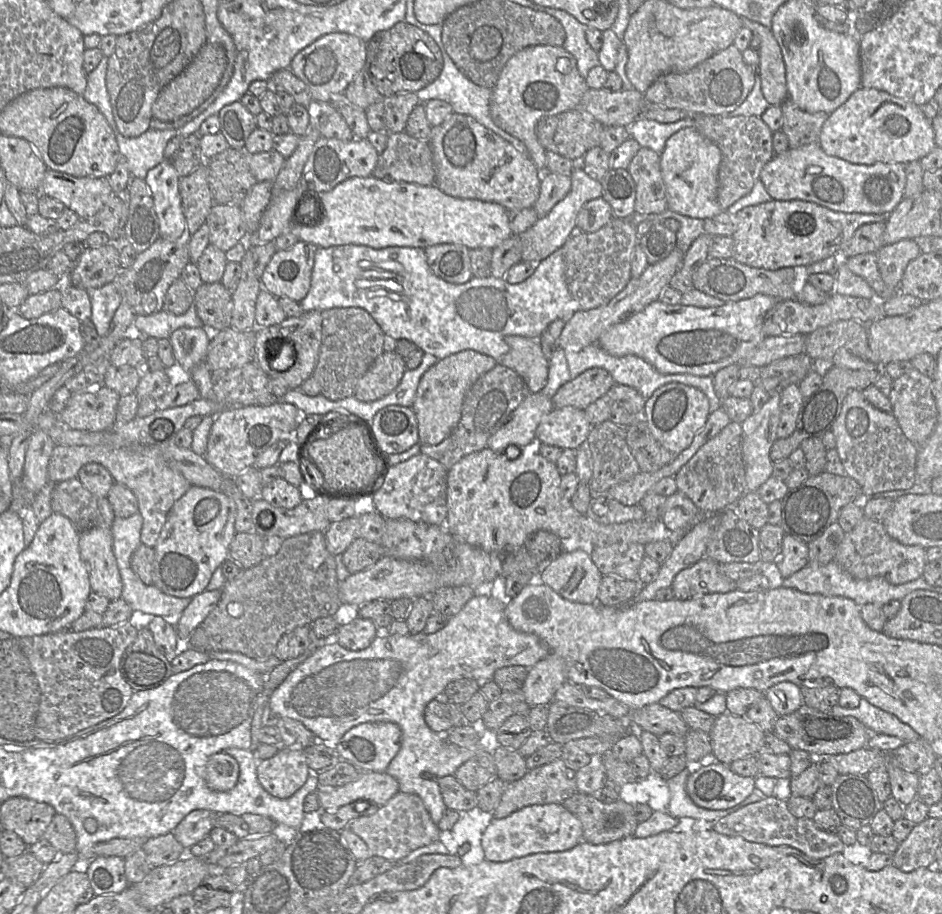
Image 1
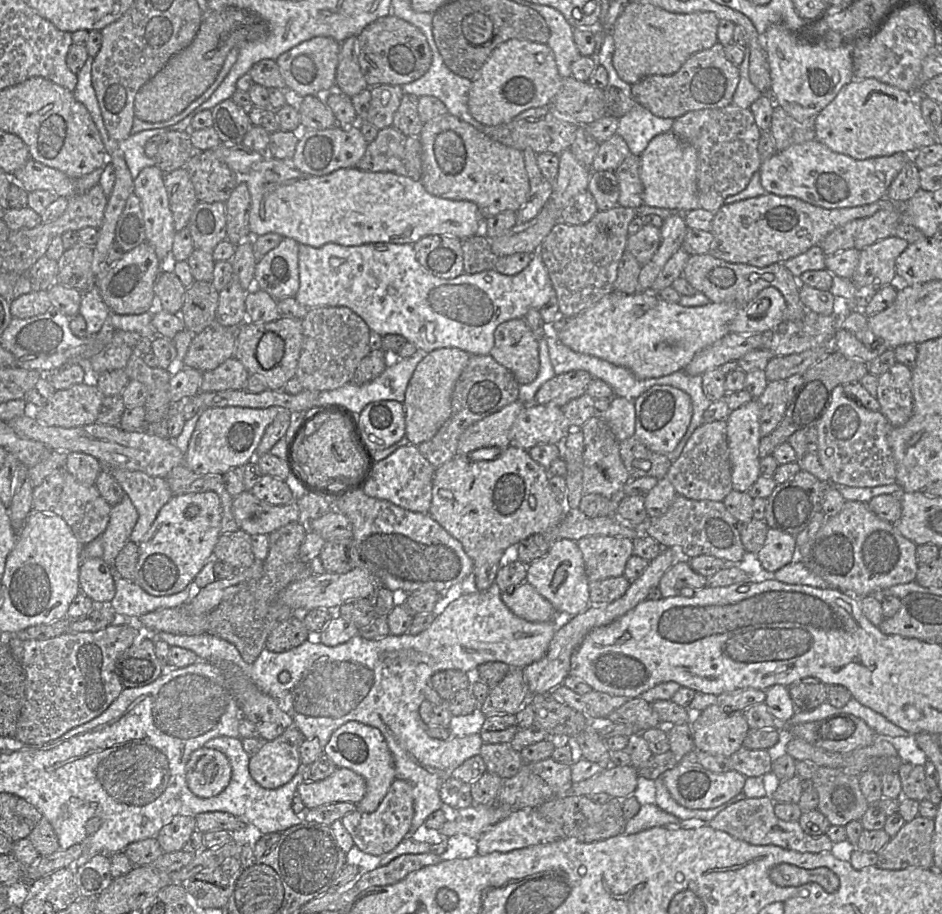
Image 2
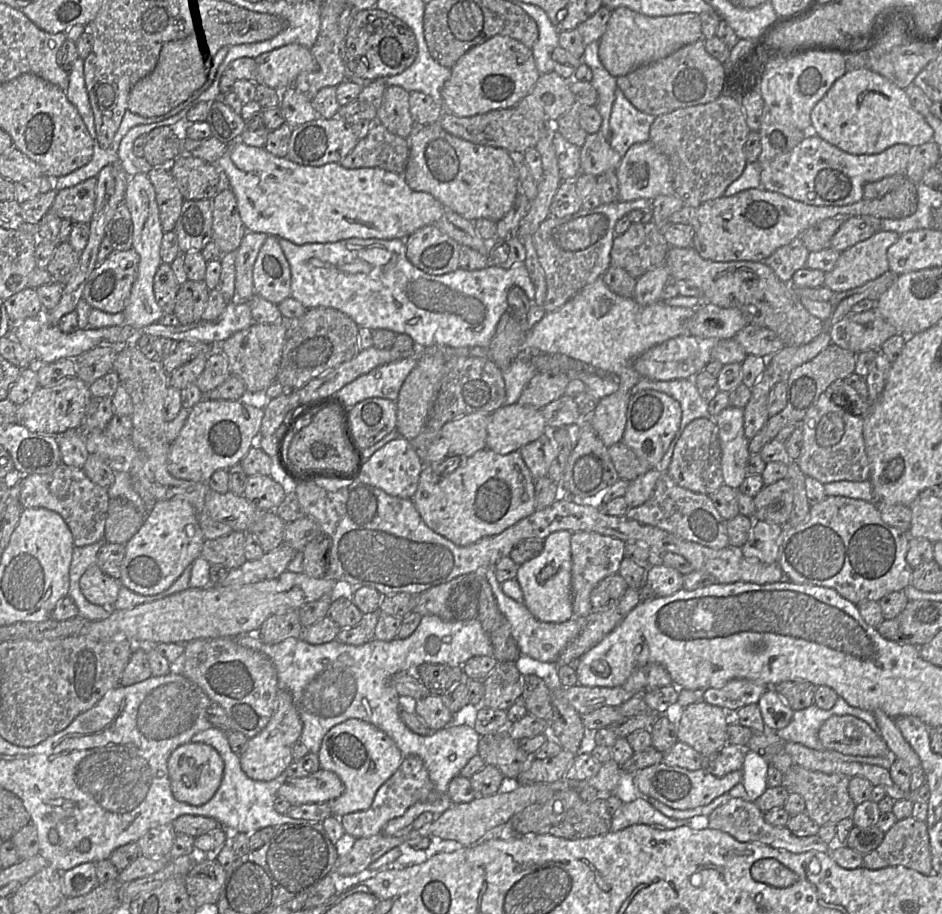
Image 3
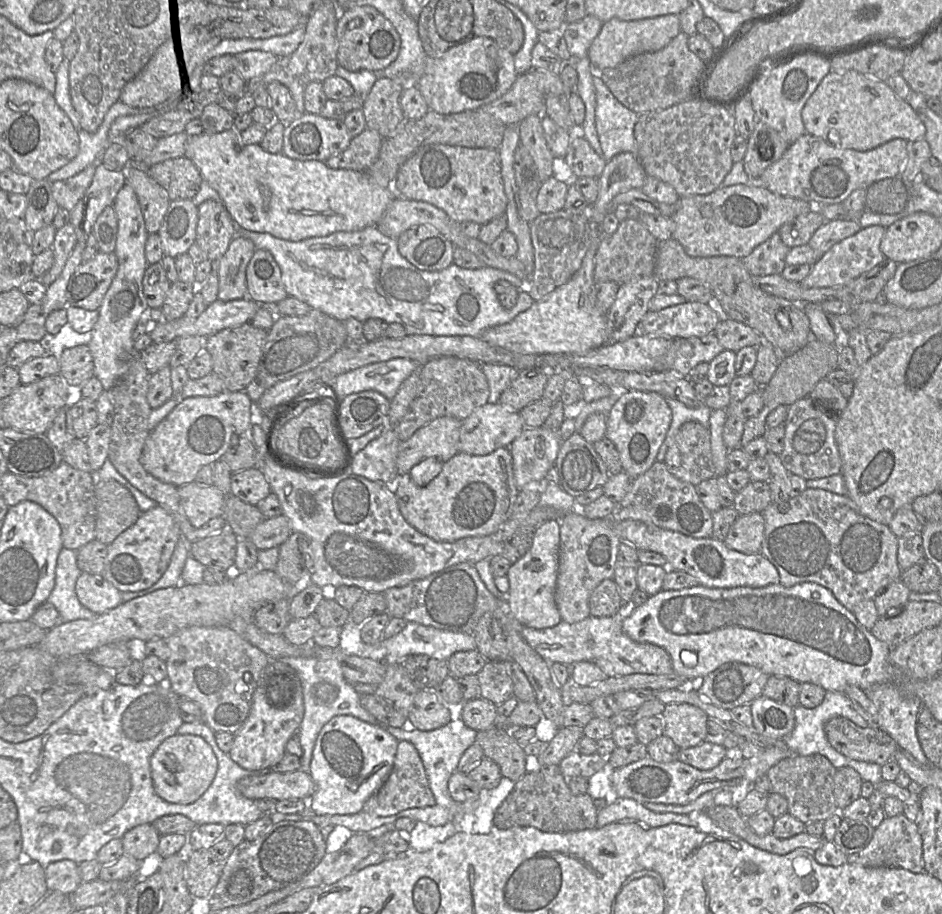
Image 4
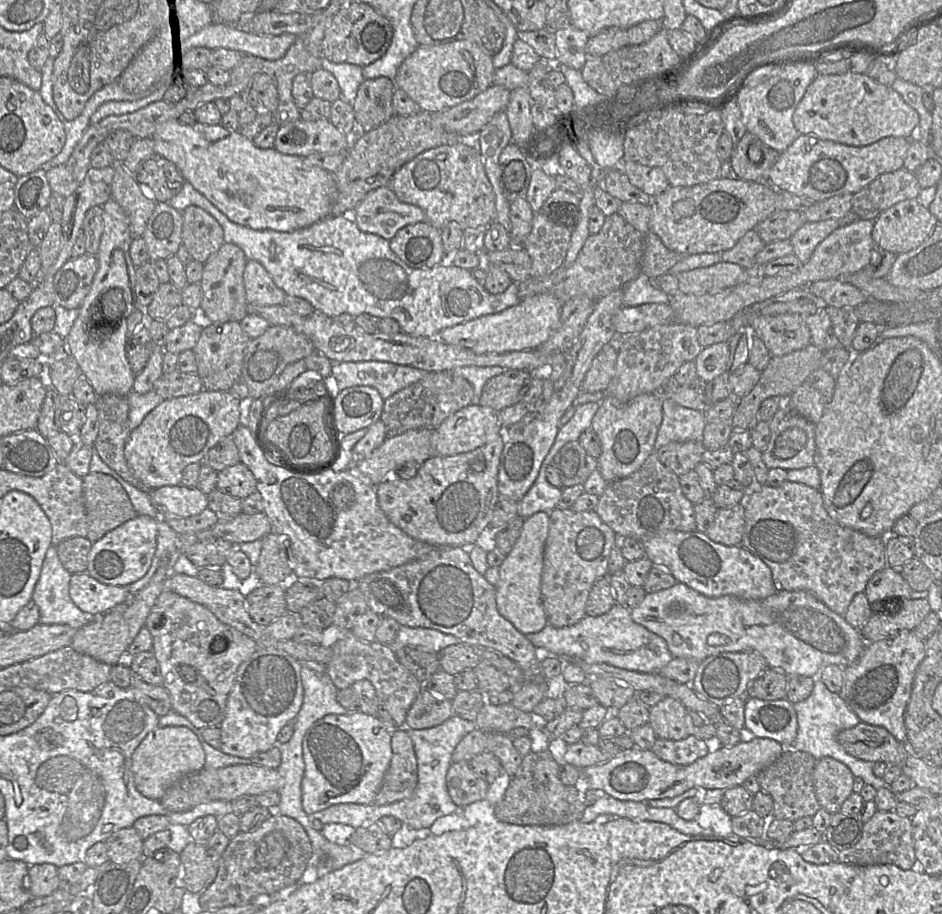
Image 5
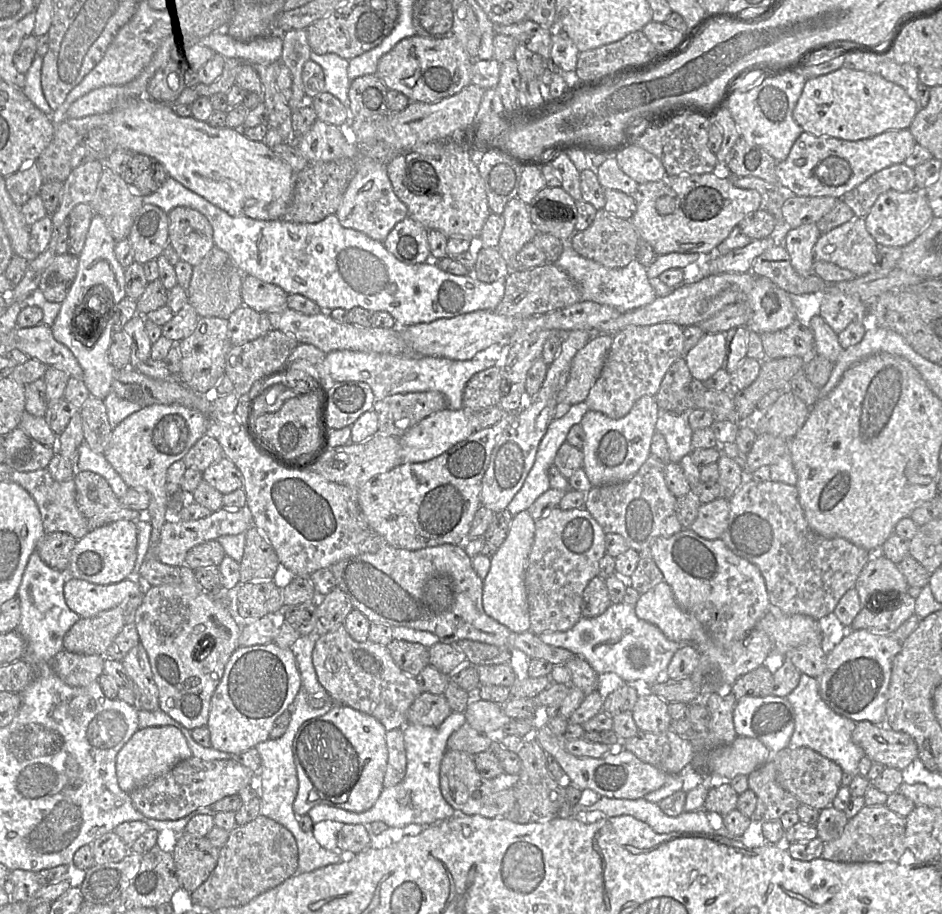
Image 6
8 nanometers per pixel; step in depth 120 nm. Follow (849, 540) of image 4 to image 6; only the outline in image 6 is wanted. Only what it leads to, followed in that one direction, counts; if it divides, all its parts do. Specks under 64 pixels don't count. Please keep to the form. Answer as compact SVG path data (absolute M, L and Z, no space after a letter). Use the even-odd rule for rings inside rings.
M747 477L729 499L729 506L728 524L720 539L733 553L758 567L765 581L770 609L784 614L802 614L819 620L833 613L841 597L855 587L860 572L875 554L844 538L827 538L813 531L805 518L794 485Z

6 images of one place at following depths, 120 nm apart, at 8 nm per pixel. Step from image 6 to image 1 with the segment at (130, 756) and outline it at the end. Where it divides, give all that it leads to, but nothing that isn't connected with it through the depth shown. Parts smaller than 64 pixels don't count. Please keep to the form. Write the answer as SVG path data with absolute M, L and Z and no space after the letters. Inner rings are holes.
M219 752L213 754L206 767L207 785L215 791L229 791L237 783L239 764L230 755Z

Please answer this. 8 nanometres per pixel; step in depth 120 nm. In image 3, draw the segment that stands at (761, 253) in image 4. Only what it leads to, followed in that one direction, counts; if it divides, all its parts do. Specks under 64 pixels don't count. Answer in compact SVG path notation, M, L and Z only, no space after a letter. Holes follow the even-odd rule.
M800 241L780 247L763 262L785 283L791 283L792 276L800 269L807 268L809 251Z

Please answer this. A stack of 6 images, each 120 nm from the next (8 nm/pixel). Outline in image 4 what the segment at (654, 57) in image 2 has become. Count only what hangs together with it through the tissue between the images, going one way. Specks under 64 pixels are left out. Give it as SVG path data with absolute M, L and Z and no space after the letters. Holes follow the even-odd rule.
M668 14L634 21L612 18L603 23L599 34L589 47L587 56L596 71L614 68L631 56L662 49L680 31L678 14Z

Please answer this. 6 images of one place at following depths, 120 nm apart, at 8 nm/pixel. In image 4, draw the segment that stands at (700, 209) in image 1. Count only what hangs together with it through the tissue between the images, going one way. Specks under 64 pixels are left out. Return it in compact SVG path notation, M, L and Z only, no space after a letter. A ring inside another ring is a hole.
M622 152L609 160L598 177L599 190L596 200L589 203L595 212L607 213L609 203L619 193L640 189L647 174L636 154Z

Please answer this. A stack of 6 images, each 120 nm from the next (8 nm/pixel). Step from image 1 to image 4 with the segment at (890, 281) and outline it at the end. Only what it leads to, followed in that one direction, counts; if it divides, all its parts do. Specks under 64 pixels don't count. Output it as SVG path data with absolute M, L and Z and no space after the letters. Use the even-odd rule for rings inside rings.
M881 226L861 228L856 234L836 243L825 252L811 266L810 273L800 284L805 288L846 286L862 274L872 270L885 259L880 249L884 234L885 228Z

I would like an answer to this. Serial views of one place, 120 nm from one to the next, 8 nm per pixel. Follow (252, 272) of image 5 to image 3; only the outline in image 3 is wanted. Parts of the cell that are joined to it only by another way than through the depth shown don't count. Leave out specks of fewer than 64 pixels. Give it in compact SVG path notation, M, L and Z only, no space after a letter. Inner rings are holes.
M267 237L257 255L252 274L254 294L276 305L291 297L290 265L277 238Z

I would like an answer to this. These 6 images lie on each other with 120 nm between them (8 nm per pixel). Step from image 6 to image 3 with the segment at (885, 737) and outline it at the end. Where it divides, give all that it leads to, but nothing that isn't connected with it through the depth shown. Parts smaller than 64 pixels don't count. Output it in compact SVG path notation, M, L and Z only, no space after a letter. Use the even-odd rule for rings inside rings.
M832 715L820 727L818 738L827 750L846 755L887 756L890 752L879 731L853 715Z

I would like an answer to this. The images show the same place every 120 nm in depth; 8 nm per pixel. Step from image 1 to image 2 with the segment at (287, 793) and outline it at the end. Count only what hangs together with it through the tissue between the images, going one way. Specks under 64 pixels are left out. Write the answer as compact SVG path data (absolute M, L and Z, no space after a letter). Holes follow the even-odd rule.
M293 724L274 740L264 742L262 748L250 756L249 772L254 781L266 789L276 789L288 783L301 770L300 746L305 740Z

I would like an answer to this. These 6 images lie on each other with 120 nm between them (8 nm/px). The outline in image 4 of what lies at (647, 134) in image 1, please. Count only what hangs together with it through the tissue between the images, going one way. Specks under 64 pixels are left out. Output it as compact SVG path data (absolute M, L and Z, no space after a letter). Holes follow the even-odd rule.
M595 69L593 84L596 96L595 127L602 149L602 157L608 162L615 155L622 152L636 154L637 144L634 138L634 126L638 121L639 115L626 108L614 97L599 76L595 76Z

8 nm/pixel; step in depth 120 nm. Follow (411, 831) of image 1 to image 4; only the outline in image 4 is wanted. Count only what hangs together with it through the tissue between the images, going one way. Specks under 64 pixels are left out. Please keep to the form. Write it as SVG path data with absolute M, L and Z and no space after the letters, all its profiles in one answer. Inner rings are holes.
M399 741L394 766L389 777L382 787L367 799L362 811L373 816L386 817L411 808L431 807L435 803L418 751L410 742Z

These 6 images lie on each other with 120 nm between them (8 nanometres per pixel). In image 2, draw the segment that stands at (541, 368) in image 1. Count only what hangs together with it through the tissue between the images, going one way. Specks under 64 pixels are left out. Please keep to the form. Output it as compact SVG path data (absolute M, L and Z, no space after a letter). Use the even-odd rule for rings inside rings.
M523 318L505 321L496 328L494 346L489 355L511 371L520 385L531 383L538 374L540 366L538 341Z

